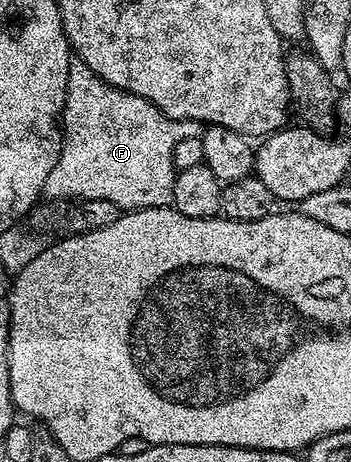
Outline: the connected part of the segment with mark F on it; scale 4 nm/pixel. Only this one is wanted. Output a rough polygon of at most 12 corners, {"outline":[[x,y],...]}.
{"outline":[[70,60],[44,196],[172,206],[202,122]]}

